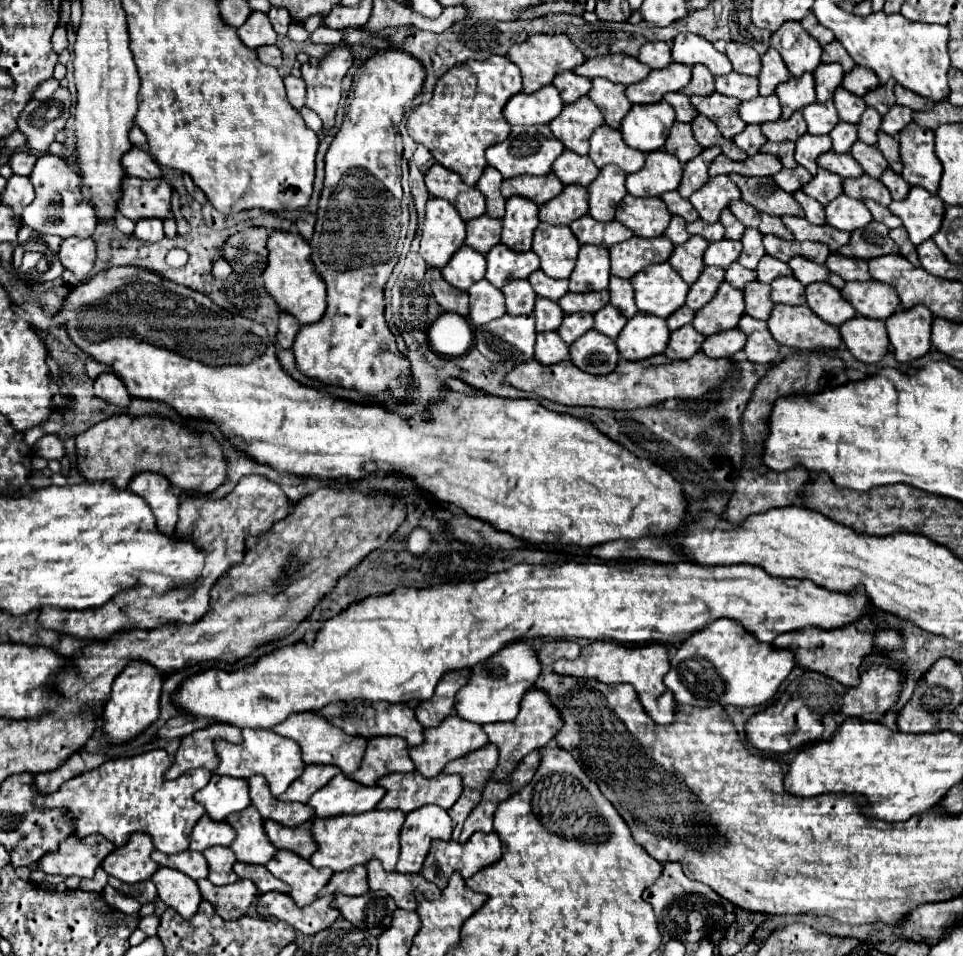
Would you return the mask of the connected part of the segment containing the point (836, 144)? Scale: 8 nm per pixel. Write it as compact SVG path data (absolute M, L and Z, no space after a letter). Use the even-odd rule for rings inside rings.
M839 121L837 127L831 131L831 139L833 139L833 151L849 153L851 145L857 141L857 125Z

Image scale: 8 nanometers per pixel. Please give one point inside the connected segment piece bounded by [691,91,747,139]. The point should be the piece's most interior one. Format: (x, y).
(724, 111)

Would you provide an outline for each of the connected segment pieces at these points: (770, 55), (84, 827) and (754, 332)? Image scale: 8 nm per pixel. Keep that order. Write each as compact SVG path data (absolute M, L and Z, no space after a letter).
M769 49L761 57L761 61L763 61L763 67L761 67L761 73L759 73L759 83L761 83L759 93L763 97L767 97L767 95L773 95L777 85L785 83L791 77L791 73L787 71L781 55L775 49Z
M163 749L147 751L135 757L107 761L101 767L77 775L61 785L57 793L39 795L33 805L41 807L63 807L75 821L75 837L83 839L87 835L99 833L115 847L127 843L129 835L135 831L149 833L157 851L179 853L189 845L189 835L193 825L205 815L205 809L193 801L193 793L203 789L211 775L205 769L195 769L173 781L165 781L163 773L171 767L171 757Z
M743 315L739 321L739 329L747 335L745 343L745 357L753 363L773 363L779 353L779 343L773 339L771 331L767 329L765 321L751 319Z

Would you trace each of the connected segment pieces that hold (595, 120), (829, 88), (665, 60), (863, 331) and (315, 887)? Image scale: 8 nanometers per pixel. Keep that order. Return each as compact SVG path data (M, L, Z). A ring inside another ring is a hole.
M587 95L577 103L565 105L561 115L549 123L553 135L565 145L565 149L575 151L577 155L589 153L589 137L601 125L605 125L603 113Z
M831 63L831 65L819 65L815 71L813 71L813 77L815 77L815 91L817 91L817 103L825 103L829 99L833 99L835 95L835 89L841 85L841 79L843 79L845 71Z
M649 41L641 47L639 61L651 69L665 69L671 63L671 45L665 41Z
M853 317L839 327L843 343L851 355L863 363L879 363L889 351L889 339L883 321Z
M277 851L265 867L269 873L291 887L291 899L299 907L313 903L317 893L329 883L333 875L329 869L315 869L309 861L293 855L293 851Z

